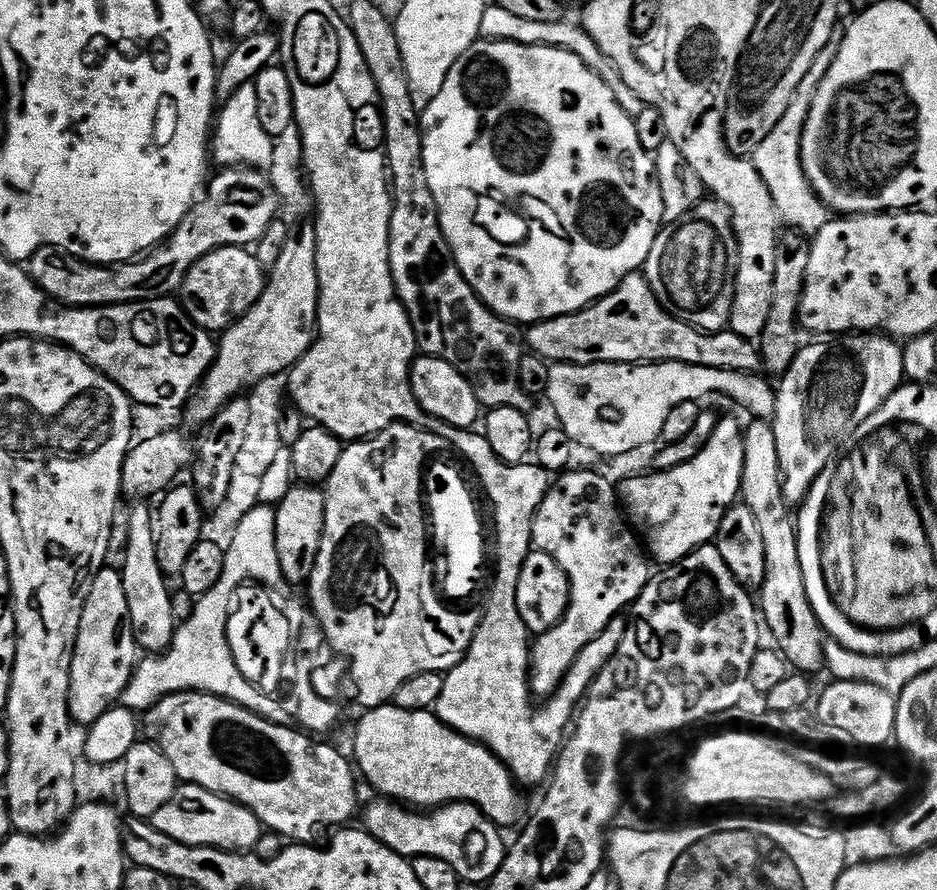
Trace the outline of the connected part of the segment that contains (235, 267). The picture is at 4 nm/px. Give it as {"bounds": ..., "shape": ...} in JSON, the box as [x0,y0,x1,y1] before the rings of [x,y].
{"bounds":[178,247,267,334],"shape":[[[222,247],[211,251],[190,268],[178,298],[184,312],[200,328],[213,334],[227,331],[252,308],[267,284],[266,270],[248,248]]]}

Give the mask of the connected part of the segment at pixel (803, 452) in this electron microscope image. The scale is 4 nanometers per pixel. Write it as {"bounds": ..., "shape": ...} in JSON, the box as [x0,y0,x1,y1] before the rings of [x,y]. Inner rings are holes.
{"bounds":[770,334,906,506],"shape":[[[845,334],[839,338],[829,339],[827,342],[816,343],[820,344],[805,343],[794,358],[793,364],[783,374],[776,388],[776,414],[770,421],[774,430],[774,442],[778,442],[778,466],[780,467],[780,477],[782,478],[782,490],[789,506],[803,504],[804,499],[808,497],[808,489],[812,487],[812,483],[819,478],[827,464],[833,463],[834,456],[828,453],[832,448],[832,444],[842,443],[841,445],[843,445],[845,441],[856,433],[856,428],[862,426],[862,422],[866,422],[866,418],[870,418],[870,414],[877,412],[906,380],[904,375],[904,349],[891,336],[883,334]]]}

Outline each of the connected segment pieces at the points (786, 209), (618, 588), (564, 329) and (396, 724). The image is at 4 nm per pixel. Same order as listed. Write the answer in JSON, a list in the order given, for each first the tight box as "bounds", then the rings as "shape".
[{"bounds":[754,26,843,238],"shape":[[[838,26],[832,31],[830,42],[826,42],[826,46],[822,46],[822,50],[818,50],[818,58],[814,58],[806,78],[802,78],[802,86],[798,86],[796,99],[786,110],[782,122],[778,122],[778,126],[774,126],[770,138],[766,138],[766,142],[762,142],[762,146],[758,146],[758,150],[754,153],[754,163],[758,174],[762,178],[762,182],[766,182],[766,190],[770,190],[770,198],[774,198],[779,223],[799,232],[805,238],[816,236],[818,230],[822,230],[822,226],[828,223],[830,216],[804,173],[802,130],[806,126],[810,102],[814,102],[814,94],[818,90],[822,78],[826,78],[826,70],[830,70],[830,66],[842,46],[843,37],[843,27]]]},{"bounds":[530,471,650,698],"shape":[[[565,471],[557,479],[561,480],[549,487],[532,527],[535,551],[550,554],[570,582],[566,614],[558,626],[539,633],[530,648],[530,687],[540,698],[560,689],[574,658],[606,630],[615,616],[636,603],[650,579],[649,557],[622,515],[614,484],[612,488],[611,482],[596,472],[572,471]]]},{"bounds":[526,272,761,372],"shape":[[[640,272],[630,273],[610,294],[595,302],[581,312],[566,314],[558,318],[540,320],[531,325],[526,332],[526,348],[533,356],[540,356],[553,364],[665,364],[678,362],[690,366],[706,366],[718,370],[734,370],[735,372],[761,371],[760,349],[755,343],[731,330],[722,332],[704,332],[700,328],[690,326],[672,316],[658,302],[650,282]]]},{"bounds":[351,702,525,830],"shape":[[[389,702],[381,704],[379,708],[367,709],[363,715],[356,724],[356,737],[352,740],[351,755],[359,775],[368,779],[369,786],[376,794],[416,810],[435,810],[443,808],[445,804],[473,804],[501,830],[512,827],[515,829],[521,823],[525,815],[524,800],[519,792],[521,789],[517,781],[513,780],[512,771],[485,744],[471,740],[469,736],[464,736],[448,724],[443,724],[432,710],[411,712]]]}]

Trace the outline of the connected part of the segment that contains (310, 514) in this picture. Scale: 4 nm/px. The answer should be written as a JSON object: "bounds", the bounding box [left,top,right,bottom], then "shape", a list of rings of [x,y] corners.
{"bounds":[275,486,326,585],"shape":[[[293,486],[289,493],[275,505],[277,524],[277,550],[279,565],[282,568],[285,585],[307,585],[314,574],[314,562],[318,562],[318,550],[322,550],[322,534],[326,526],[326,498],[323,491],[316,486]]]}

